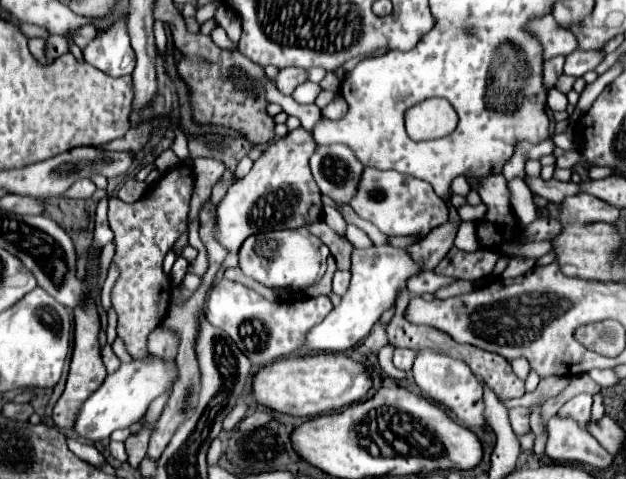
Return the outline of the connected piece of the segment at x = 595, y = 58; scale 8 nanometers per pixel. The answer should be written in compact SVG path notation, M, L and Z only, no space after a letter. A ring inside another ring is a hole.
M573 51L571 55L567 55L565 75L583 77L587 71L593 71L601 63L601 59L603 57L599 53L577 53L577 51Z

